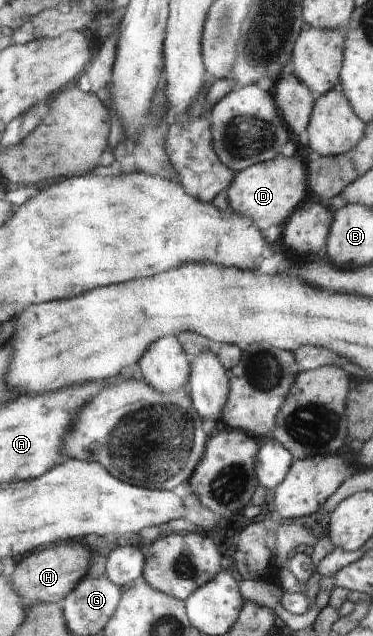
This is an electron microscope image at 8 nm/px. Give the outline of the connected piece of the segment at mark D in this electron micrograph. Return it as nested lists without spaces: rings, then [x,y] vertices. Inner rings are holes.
[[[278,157],[274,161],[250,167],[244,173],[238,172],[238,177],[234,179],[234,183],[228,191],[230,203],[236,209],[236,213],[244,215],[248,219],[254,219],[262,231],[266,231],[274,225],[276,227],[286,225],[292,214],[306,199],[306,193],[308,193],[306,165],[296,157],[292,157],[292,159]]]

